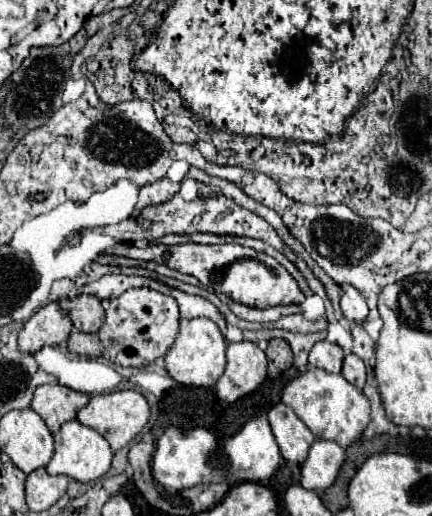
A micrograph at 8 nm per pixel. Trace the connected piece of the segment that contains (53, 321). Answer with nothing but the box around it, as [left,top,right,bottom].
[18,302,72,352]

